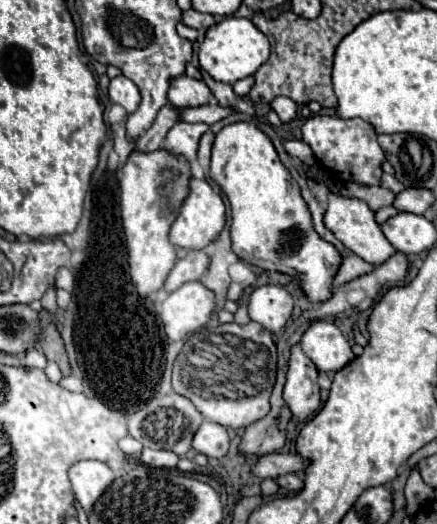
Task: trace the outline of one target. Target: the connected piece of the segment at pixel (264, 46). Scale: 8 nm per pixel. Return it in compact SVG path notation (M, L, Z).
M229 16L223 22L213 24L207 30L205 40L199 44L199 64L201 64L201 68L213 80L227 82L227 84L235 84L237 80L255 74L259 70L259 66L265 64L267 58L269 58L269 40L247 18Z

